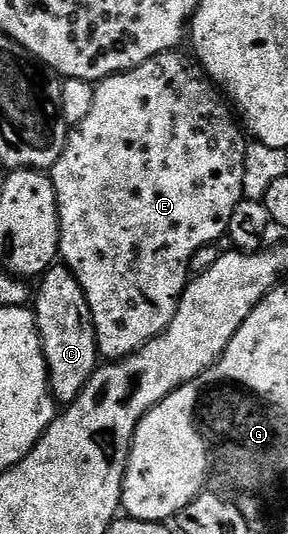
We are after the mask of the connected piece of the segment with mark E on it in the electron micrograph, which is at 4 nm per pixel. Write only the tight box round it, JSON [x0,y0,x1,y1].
[51,52,246,360]

